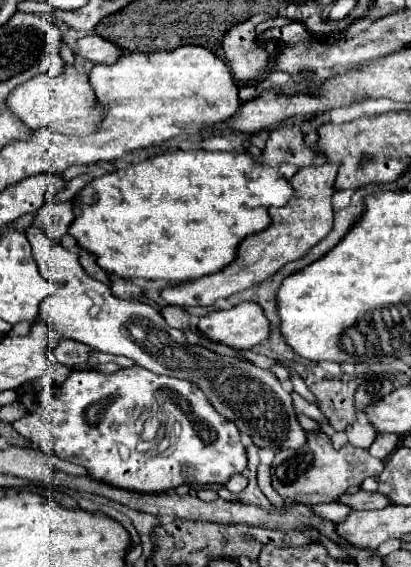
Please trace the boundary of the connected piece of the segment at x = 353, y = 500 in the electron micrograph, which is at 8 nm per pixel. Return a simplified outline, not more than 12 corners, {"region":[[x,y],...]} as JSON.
{"region":[[360,490],[344,494],[344,504],[354,510],[378,510],[390,506],[388,496]]}

